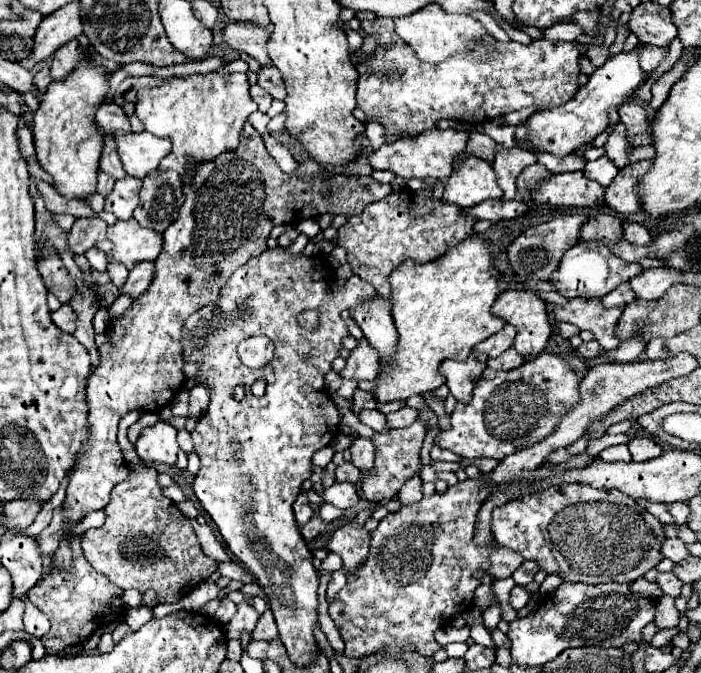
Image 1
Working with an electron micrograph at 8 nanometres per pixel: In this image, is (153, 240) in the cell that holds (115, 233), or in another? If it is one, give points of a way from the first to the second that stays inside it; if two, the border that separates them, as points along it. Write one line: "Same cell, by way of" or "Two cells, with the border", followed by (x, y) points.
Same cell, by way of (135, 237)

